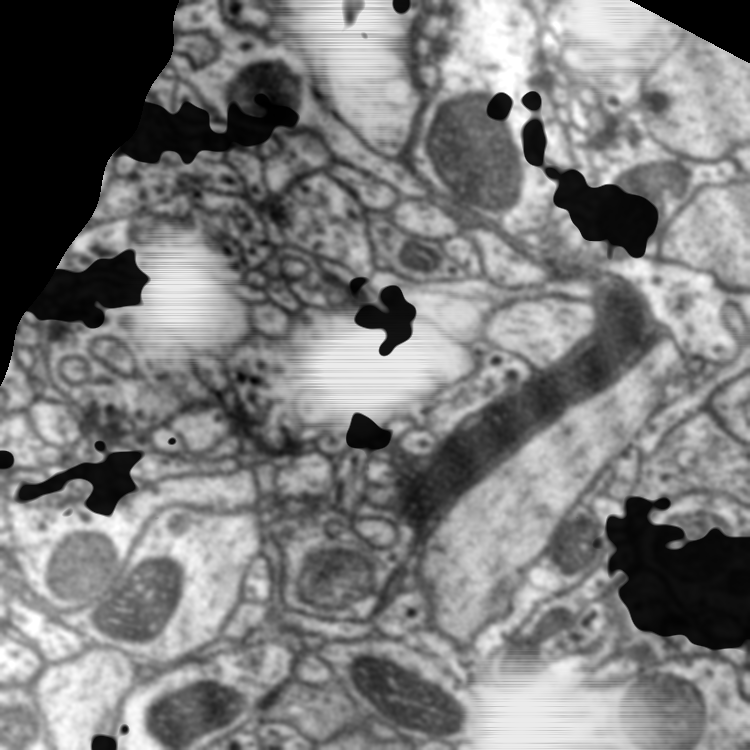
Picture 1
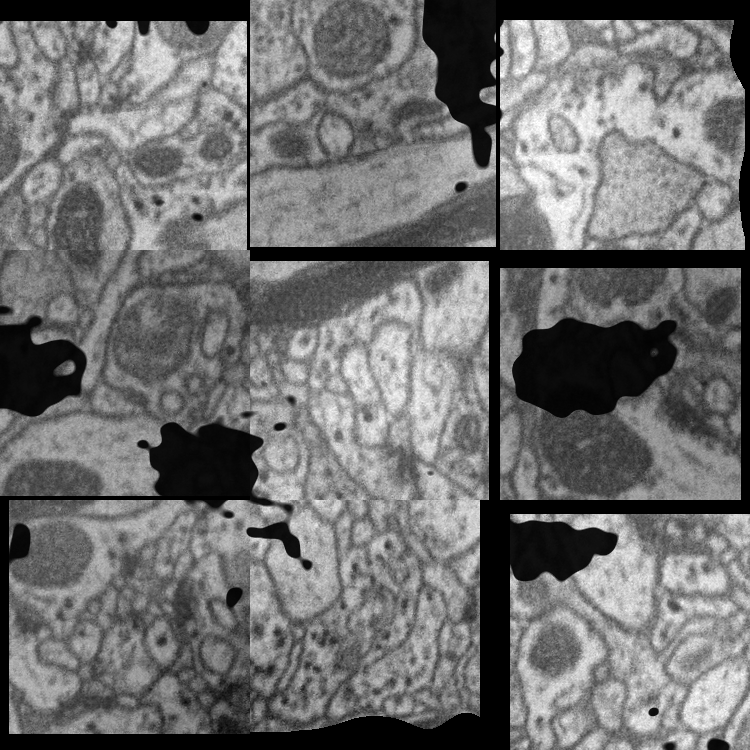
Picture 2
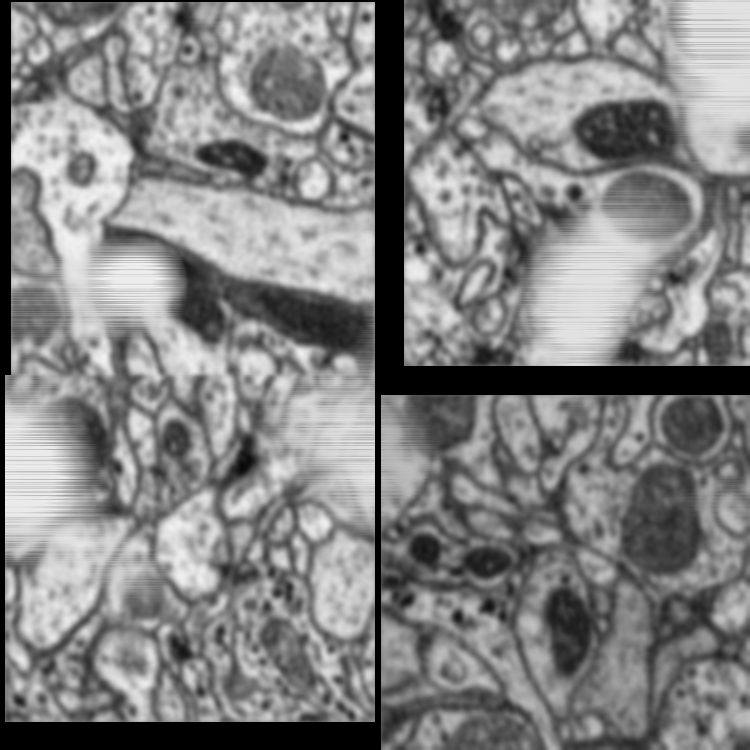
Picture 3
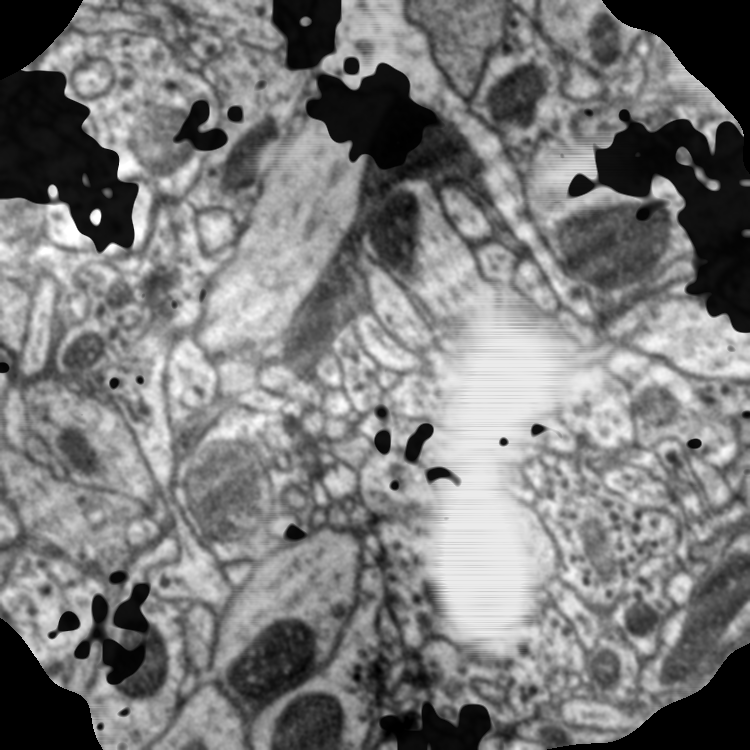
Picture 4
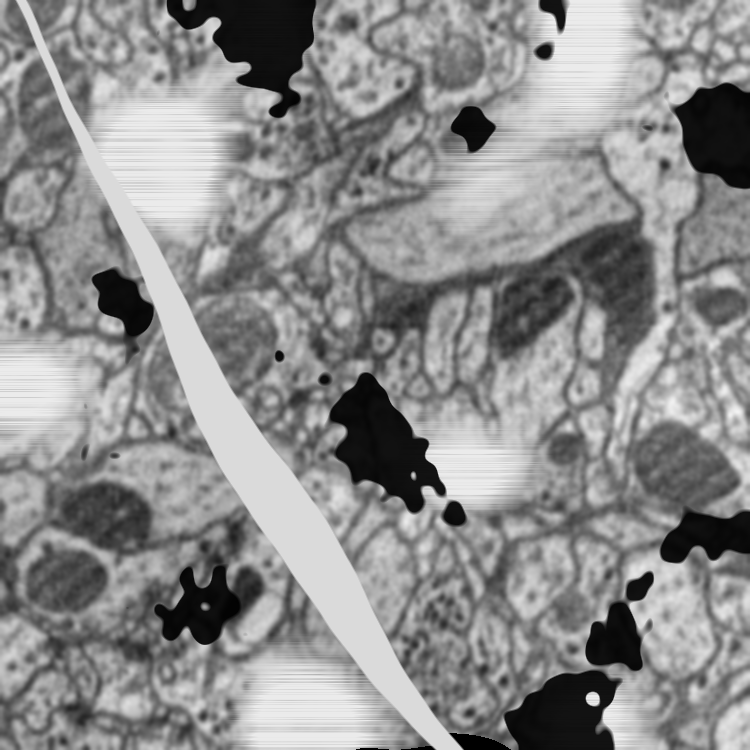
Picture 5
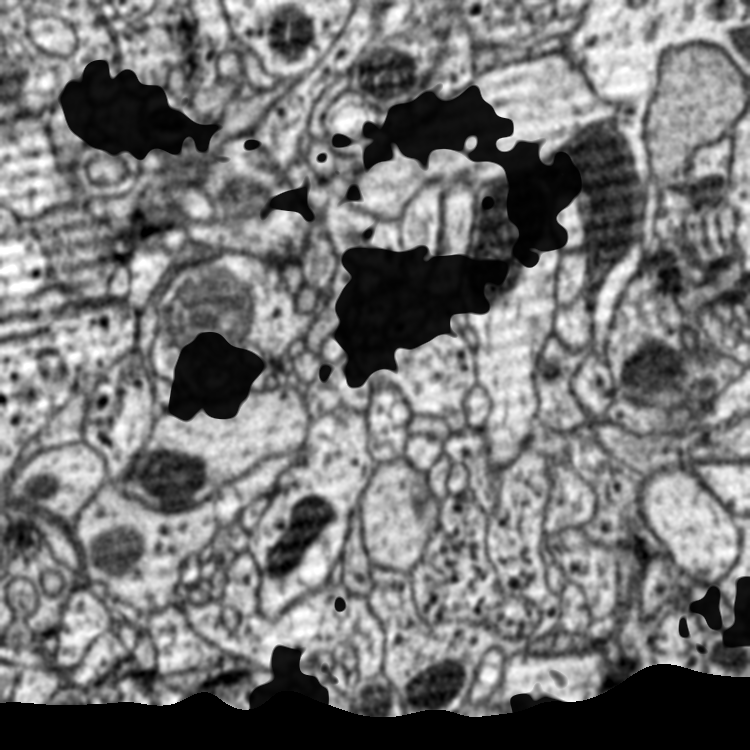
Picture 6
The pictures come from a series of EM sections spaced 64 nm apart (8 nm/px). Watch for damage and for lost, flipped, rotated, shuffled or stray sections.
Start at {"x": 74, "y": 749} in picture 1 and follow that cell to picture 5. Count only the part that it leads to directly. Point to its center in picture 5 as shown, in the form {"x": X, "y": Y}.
{"x": 6, "y": 508}

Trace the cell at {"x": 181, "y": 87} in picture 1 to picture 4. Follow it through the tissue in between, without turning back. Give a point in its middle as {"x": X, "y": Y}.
{"x": 721, "y": 496}

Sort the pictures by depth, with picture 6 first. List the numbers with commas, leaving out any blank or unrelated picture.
6, 5, 4, 3, 2, 1

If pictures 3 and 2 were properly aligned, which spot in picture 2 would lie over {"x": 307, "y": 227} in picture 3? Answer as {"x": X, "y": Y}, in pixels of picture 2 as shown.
{"x": 338, "y": 184}

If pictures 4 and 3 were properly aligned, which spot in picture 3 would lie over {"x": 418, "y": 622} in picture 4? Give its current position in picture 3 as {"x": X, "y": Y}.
{"x": 489, "y": 212}

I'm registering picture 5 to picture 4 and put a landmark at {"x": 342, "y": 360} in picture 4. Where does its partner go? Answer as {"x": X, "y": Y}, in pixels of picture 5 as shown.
{"x": 400, "y": 346}

